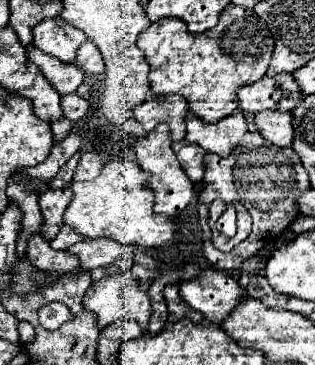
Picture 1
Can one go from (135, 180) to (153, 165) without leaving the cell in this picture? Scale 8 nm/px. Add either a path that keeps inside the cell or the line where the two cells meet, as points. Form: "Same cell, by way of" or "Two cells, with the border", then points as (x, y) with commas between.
Two cells, with the border (136, 161), (146, 172), (146, 175), (148, 175), (146, 185), (151, 190), (154, 190), (152, 211), (160, 217), (177, 220)

